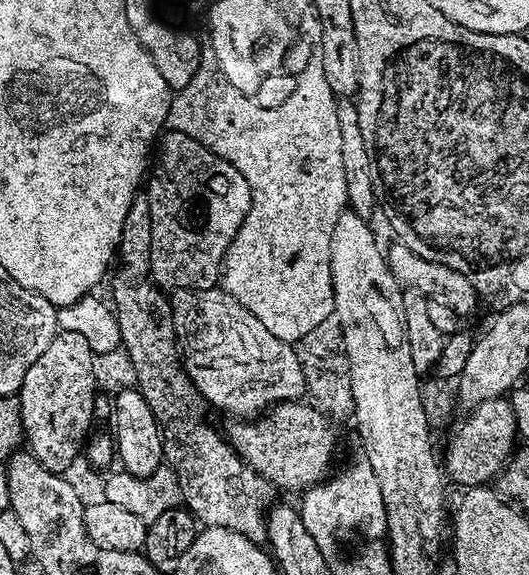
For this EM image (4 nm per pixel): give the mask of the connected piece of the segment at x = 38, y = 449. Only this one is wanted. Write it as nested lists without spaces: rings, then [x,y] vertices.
[[[59,330],[55,339],[49,344],[49,348],[45,348],[45,352],[41,352],[37,360],[33,360],[29,372],[25,372],[25,380],[17,395],[23,421],[23,436],[29,447],[29,453],[45,468],[56,472],[67,472],[67,469],[74,464],[75,457],[78,454],[80,457],[92,433],[91,424],[96,421],[93,402],[97,393],[94,358],[95,354],[91,352],[88,341],[80,333]]]

